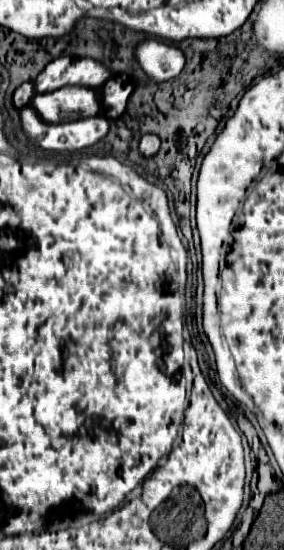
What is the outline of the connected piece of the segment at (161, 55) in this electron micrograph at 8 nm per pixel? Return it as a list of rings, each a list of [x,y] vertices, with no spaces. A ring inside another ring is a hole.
[[[154,38],[142,40],[136,46],[134,56],[140,68],[144,70],[144,74],[156,84],[176,78],[186,64],[180,48],[162,40],[154,40]]]

